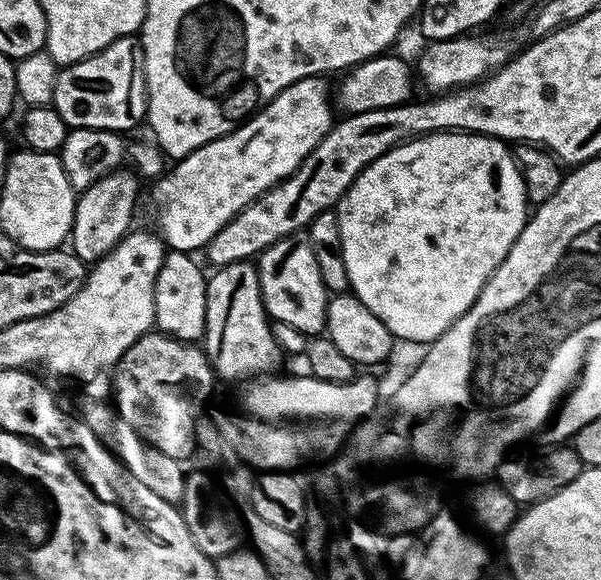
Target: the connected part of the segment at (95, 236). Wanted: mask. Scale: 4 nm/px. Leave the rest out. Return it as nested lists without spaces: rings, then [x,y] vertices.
[[[127,168],[114,170],[112,174],[97,180],[88,190],[82,191],[75,199],[69,249],[85,264],[101,261],[132,229],[131,213],[135,210],[135,197],[139,194],[140,179],[130,169],[128,170]]]

